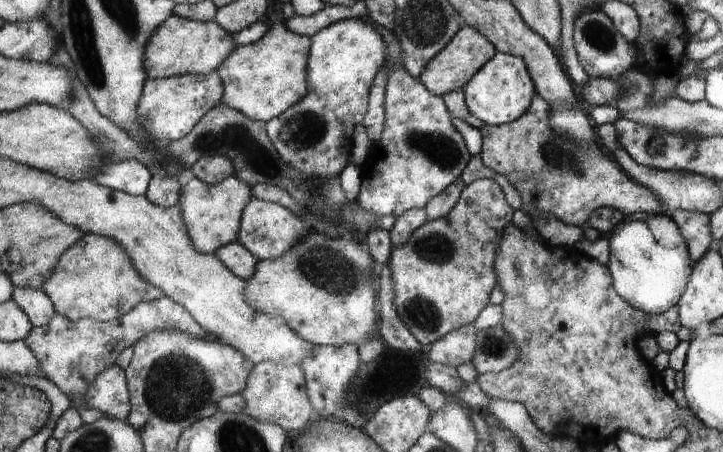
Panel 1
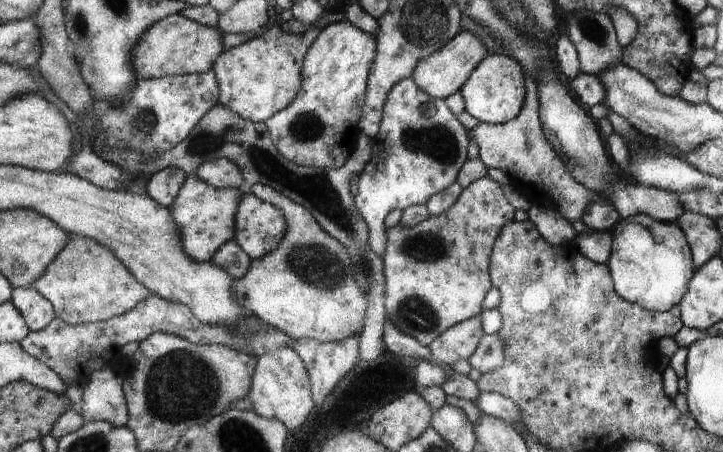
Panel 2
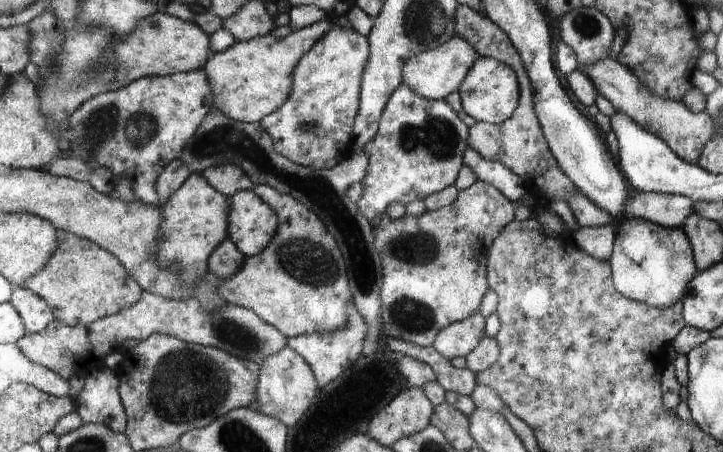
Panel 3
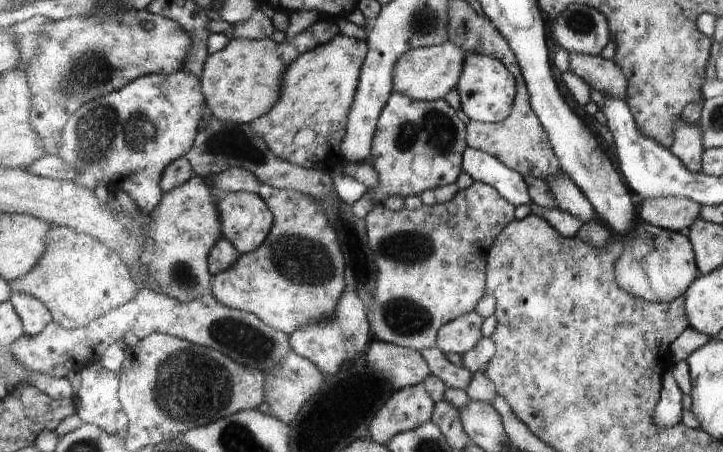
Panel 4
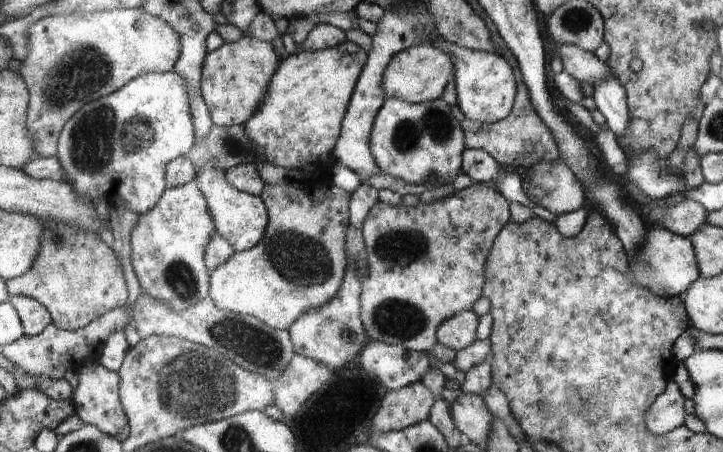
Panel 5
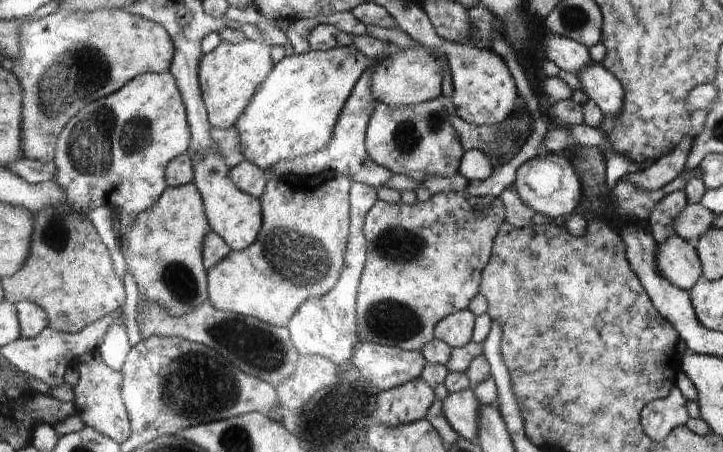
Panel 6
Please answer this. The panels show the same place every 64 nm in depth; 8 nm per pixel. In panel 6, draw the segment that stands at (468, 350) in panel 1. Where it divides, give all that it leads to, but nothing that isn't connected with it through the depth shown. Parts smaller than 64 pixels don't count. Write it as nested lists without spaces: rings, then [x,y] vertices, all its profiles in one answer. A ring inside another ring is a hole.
[[[469,309],[450,314],[436,326],[437,342],[445,343],[451,349],[469,345],[473,341],[477,316]]]

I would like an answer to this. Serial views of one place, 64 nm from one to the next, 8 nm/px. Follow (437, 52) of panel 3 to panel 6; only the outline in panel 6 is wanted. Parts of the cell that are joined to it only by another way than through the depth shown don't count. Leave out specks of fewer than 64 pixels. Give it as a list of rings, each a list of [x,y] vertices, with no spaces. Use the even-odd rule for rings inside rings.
[[[422,47],[398,48],[390,54],[390,57],[387,56],[378,64],[372,88],[373,96],[379,103],[401,106],[418,105],[439,98],[443,92],[445,67],[434,54]]]

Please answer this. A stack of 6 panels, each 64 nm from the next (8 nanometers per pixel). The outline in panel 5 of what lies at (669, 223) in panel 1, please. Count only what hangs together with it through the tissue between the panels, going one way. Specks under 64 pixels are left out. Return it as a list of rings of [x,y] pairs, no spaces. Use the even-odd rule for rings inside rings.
[[[653,226],[647,231],[645,239],[641,241],[639,246],[635,255],[630,257],[628,254],[629,274],[632,275],[634,283],[652,291],[654,295],[674,298],[682,296],[701,277],[692,239]]]

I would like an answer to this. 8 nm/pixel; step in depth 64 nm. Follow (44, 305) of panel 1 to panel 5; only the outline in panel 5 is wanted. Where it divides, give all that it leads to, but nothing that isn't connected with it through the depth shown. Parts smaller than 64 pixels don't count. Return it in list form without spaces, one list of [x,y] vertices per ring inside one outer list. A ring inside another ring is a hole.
[[[12,295],[11,302],[17,307],[18,313],[21,315],[26,335],[37,336],[52,324],[50,312],[37,299]]]

